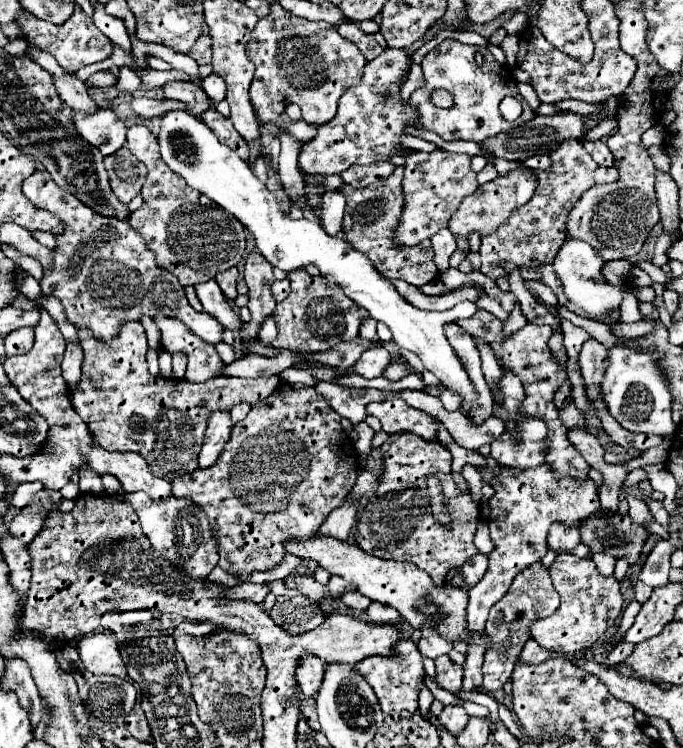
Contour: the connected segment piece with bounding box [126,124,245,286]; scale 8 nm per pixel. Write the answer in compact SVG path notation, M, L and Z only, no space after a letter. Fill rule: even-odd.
M141 124L131 126L127 131L126 146L149 168L147 182L141 190L143 204L139 210L135 210L129 216L129 224L135 232L139 232L145 238L147 248L155 254L157 266L175 274L179 278L181 286L189 286L189 284L193 286L197 282L211 280L219 272L225 272L225 270L237 266L245 254L245 228L243 228L243 224L237 222L237 218L233 218L229 212L221 210L219 206L205 204L207 198L203 194L189 188L187 182L179 174L175 174L173 170L169 170L169 166L165 166L159 153L157 139L148 128L141 126Z

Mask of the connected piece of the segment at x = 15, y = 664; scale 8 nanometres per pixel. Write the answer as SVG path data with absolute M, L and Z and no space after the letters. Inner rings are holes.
M19 658L5 660L3 688L17 696L21 706L27 710L27 714L31 718L31 726L35 730L37 724L41 722L41 698L39 698L35 682L29 674L29 666L23 660L19 660Z

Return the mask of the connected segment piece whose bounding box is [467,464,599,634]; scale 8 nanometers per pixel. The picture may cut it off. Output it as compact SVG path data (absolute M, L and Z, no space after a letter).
M541 464L531 470L515 470L501 468L497 478L489 476L489 470L481 470L483 480L495 488L495 496L489 500L489 528L491 540L497 548L489 554L489 568L481 582L469 590L469 606L467 606L467 626L477 634L485 634L485 622L491 606L501 600L513 578L533 562L541 560L547 554L547 532L553 522L563 522L569 526L579 526L587 516L599 510L597 486L591 480L577 482L567 476L555 480L555 472Z

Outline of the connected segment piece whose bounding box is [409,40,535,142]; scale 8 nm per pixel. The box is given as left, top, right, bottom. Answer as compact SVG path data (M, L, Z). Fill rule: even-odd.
M443 40L435 50L431 50L423 58L423 74L425 74L425 86L415 90L409 98L409 102L419 110L421 126L425 126L425 130L437 132L445 140L483 142L485 138L511 130L519 124L525 124L529 118L535 116L535 112L529 108L525 98L519 94L517 80L513 78L511 68L499 64L487 48L467 46L467 44L461 44L459 40ZM475 52L479 52L483 56L481 66L475 62ZM435 88L443 88L443 90L451 92L451 96L453 96L451 108L443 110L443 108L435 108L431 104L429 94ZM505 96L513 96L523 104L523 114L515 122L507 122L499 112L499 104Z

